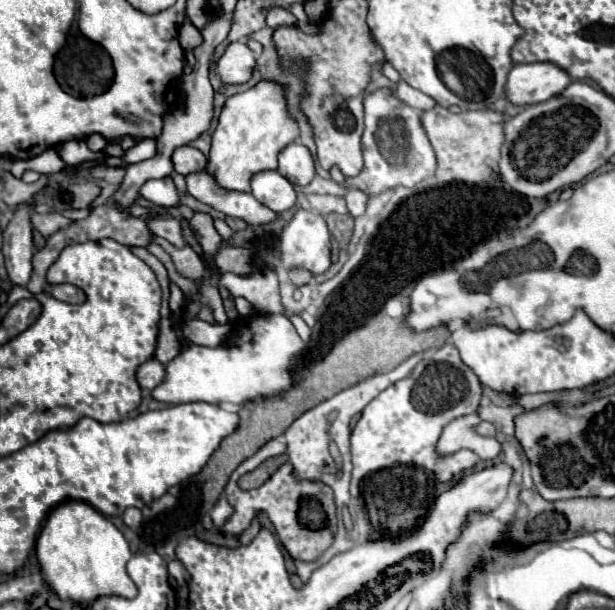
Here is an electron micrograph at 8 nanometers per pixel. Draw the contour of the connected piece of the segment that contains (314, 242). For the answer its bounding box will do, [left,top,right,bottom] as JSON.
[257,209,331,273]

